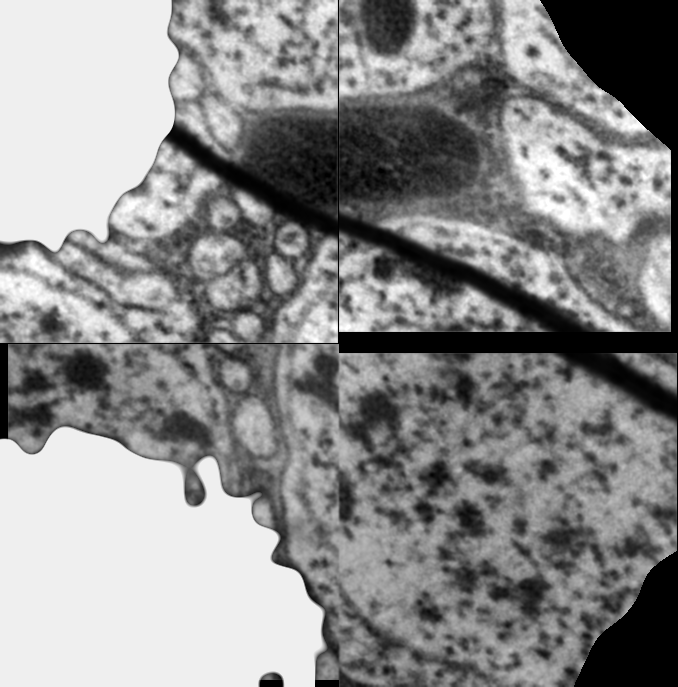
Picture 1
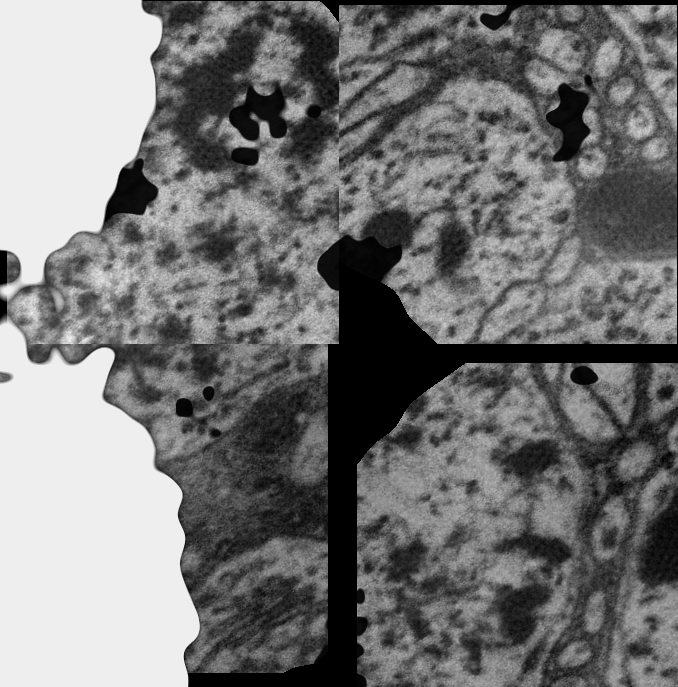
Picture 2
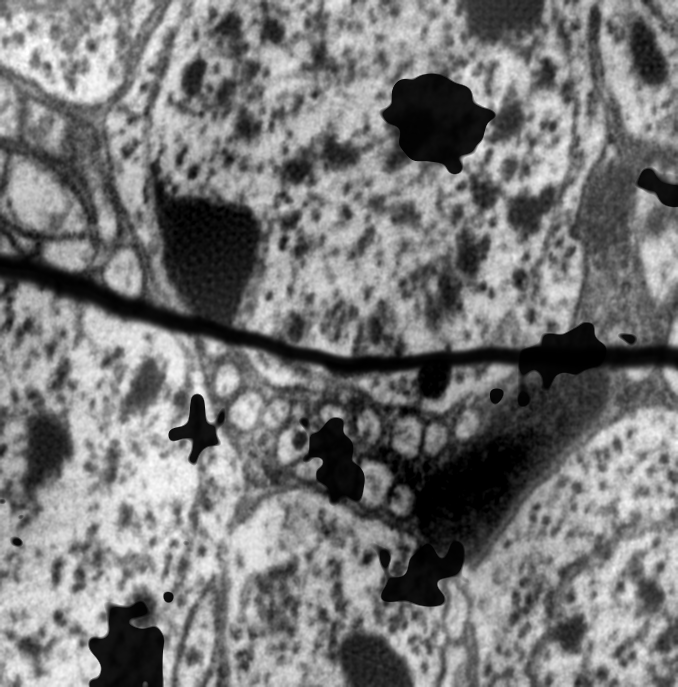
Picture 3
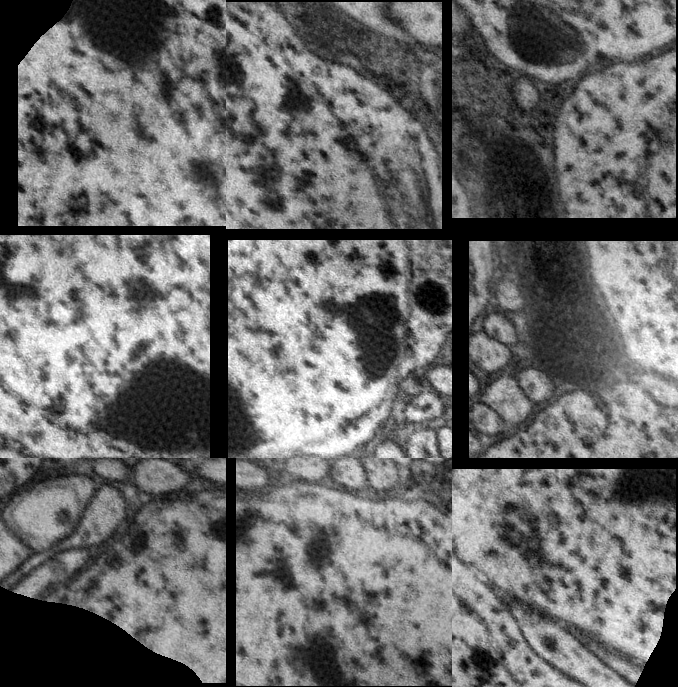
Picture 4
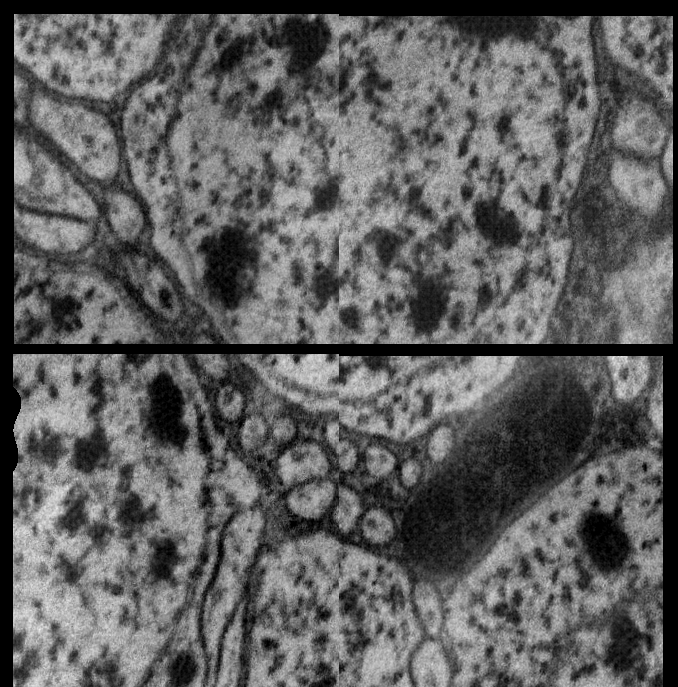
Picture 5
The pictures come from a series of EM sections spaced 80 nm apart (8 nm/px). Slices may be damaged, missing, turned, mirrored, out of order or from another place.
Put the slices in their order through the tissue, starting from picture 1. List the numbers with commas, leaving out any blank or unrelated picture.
1, 5, 2, 3, 4

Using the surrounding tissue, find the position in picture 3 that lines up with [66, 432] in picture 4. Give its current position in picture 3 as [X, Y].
[138, 179]

